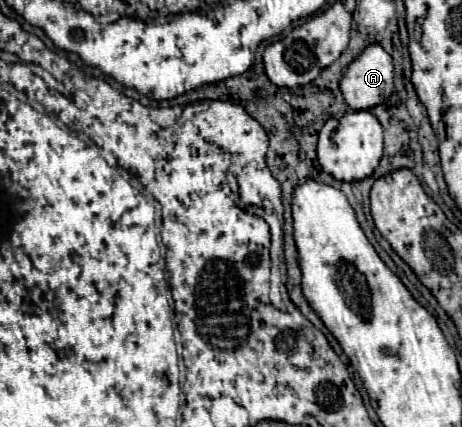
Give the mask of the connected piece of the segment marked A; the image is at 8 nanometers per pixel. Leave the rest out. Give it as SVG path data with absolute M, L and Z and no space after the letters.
M368 45L362 57L350 63L340 89L352 111L370 111L384 103L394 91L392 57L380 45Z

